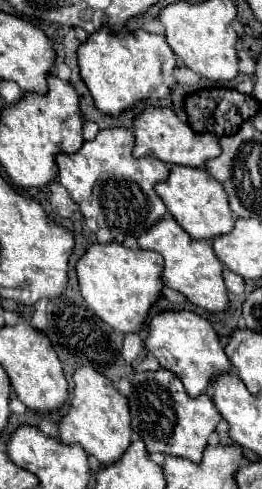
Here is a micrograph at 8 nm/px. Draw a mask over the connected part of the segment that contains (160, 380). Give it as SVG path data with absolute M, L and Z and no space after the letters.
M169 370L135 372L131 378L131 428L145 442L149 452L161 452L167 456L181 456L193 462L201 460L207 446L207 436L215 430L221 414L207 394L191 398L179 378Z

